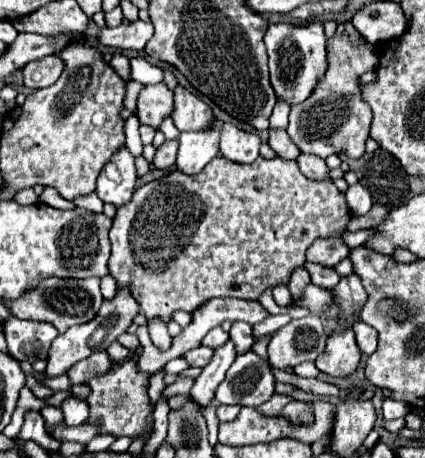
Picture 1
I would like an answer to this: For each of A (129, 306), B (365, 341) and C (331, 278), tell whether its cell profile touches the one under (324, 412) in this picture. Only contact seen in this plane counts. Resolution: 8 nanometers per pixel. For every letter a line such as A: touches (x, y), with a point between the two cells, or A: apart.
A: apart
B: apart
C: apart

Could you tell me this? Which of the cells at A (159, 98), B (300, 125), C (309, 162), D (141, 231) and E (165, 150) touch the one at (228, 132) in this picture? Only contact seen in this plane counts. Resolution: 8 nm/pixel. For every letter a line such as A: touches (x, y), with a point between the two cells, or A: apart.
A: apart
B: apart
C: apart
D: touches (237, 162)
E: apart

